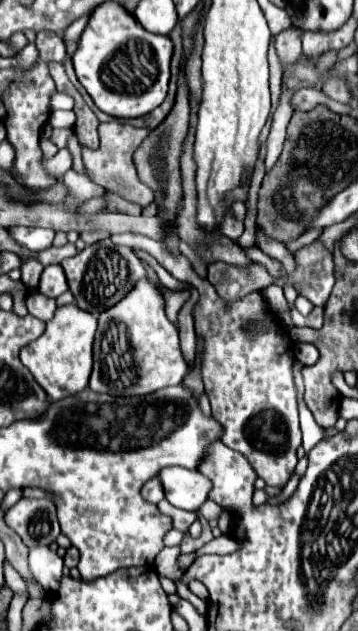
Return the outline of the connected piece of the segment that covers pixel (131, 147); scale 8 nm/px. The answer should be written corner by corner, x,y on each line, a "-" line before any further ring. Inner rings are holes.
116,120
100,124
100,148
98,150
82,148
82,160
84,168
86,168
86,176
92,182
106,188
108,192
114,192
114,194
122,196
124,200
136,202
142,208
148,206
154,200
152,190
146,184
140,182
140,178
136,174
136,168
134,168
134,162
132,162
132,154
144,142
144,138
148,138
148,134
150,134
148,128
136,128
136,126
130,126
130,124
120,124
-
124,186
128,190
124,190

